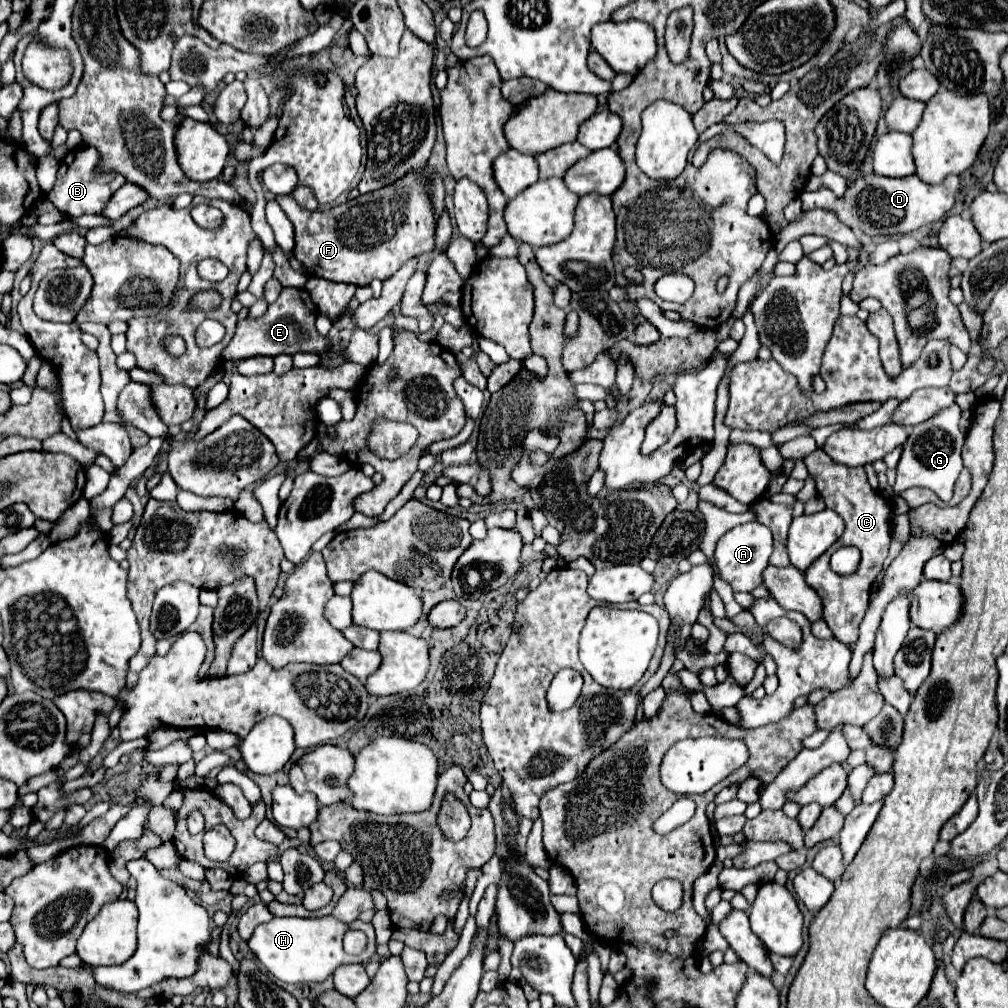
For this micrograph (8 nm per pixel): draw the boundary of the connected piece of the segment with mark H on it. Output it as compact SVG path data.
M332 915L322 919L302 919L302 917L274 917L268 923L262 923L254 929L248 947L258 957L258 961L280 981L284 983L308 983L308 981L324 981L334 973L336 967L344 963L368 963L368 959L376 953L374 943L374 925L356 919L354 929L360 929L368 937L368 945L364 953L348 957L342 949L342 939L346 933L346 925L334 919Z

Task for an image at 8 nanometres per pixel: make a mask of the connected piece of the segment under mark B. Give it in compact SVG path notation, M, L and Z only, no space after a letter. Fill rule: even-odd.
M80 147L76 151L70 151L62 161L60 161L60 169L58 169L58 177L56 177L56 185L44 193L44 197L64 215L68 217L78 217L84 214L97 214L102 207L105 207L108 200L116 192L118 187L122 187L126 183L126 179L122 175L110 173L110 175L100 175L94 177L94 167L98 163L98 151L90 149L90 147Z

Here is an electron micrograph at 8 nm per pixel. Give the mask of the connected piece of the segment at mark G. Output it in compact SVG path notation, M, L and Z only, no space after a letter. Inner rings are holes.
M952 405L944 409L936 419L930 419L928 423L922 423L910 429L908 441L904 443L902 457L896 467L896 485L894 485L896 495L910 487L926 487L934 491L942 501L950 501L954 483L962 471L960 449L964 443L964 435L958 427L960 415L962 415L962 409L958 405Z

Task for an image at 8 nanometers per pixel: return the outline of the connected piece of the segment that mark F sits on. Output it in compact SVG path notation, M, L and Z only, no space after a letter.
M418 169L408 171L392 185L326 211L306 211L292 197L284 195L276 197L276 201L294 225L294 255L310 277L344 281L358 287L370 285L372 279L388 279L408 259L436 245L434 197L428 191L428 181L418 175Z

